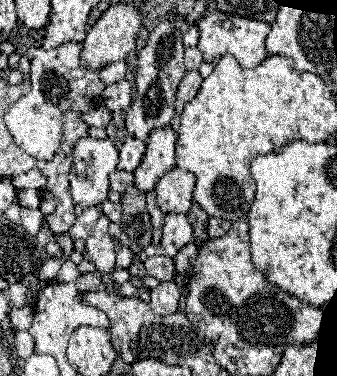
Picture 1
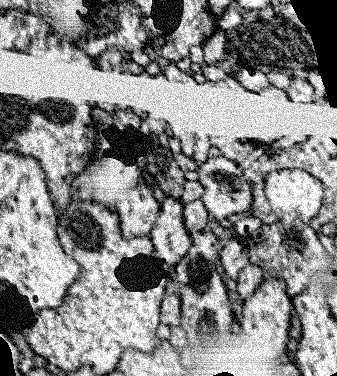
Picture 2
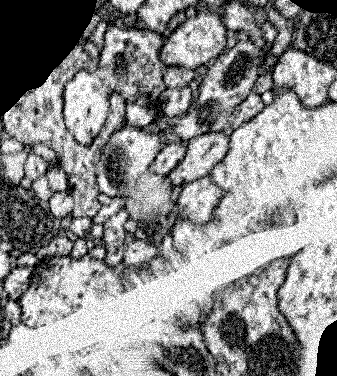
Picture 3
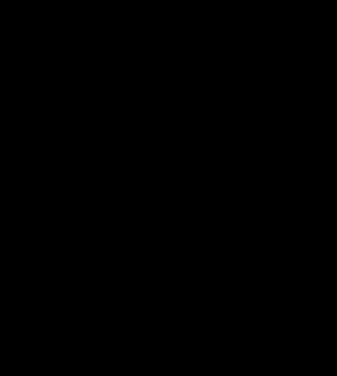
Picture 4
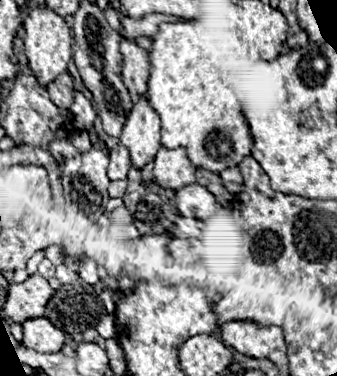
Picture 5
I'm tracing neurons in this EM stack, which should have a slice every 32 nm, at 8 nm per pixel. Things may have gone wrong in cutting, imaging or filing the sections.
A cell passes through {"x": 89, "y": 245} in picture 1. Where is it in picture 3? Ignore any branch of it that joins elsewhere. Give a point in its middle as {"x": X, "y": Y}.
{"x": 114, "y": 235}

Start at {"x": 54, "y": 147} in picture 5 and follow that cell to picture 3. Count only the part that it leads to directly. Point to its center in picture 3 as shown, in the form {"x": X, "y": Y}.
{"x": 138, "y": 116}

